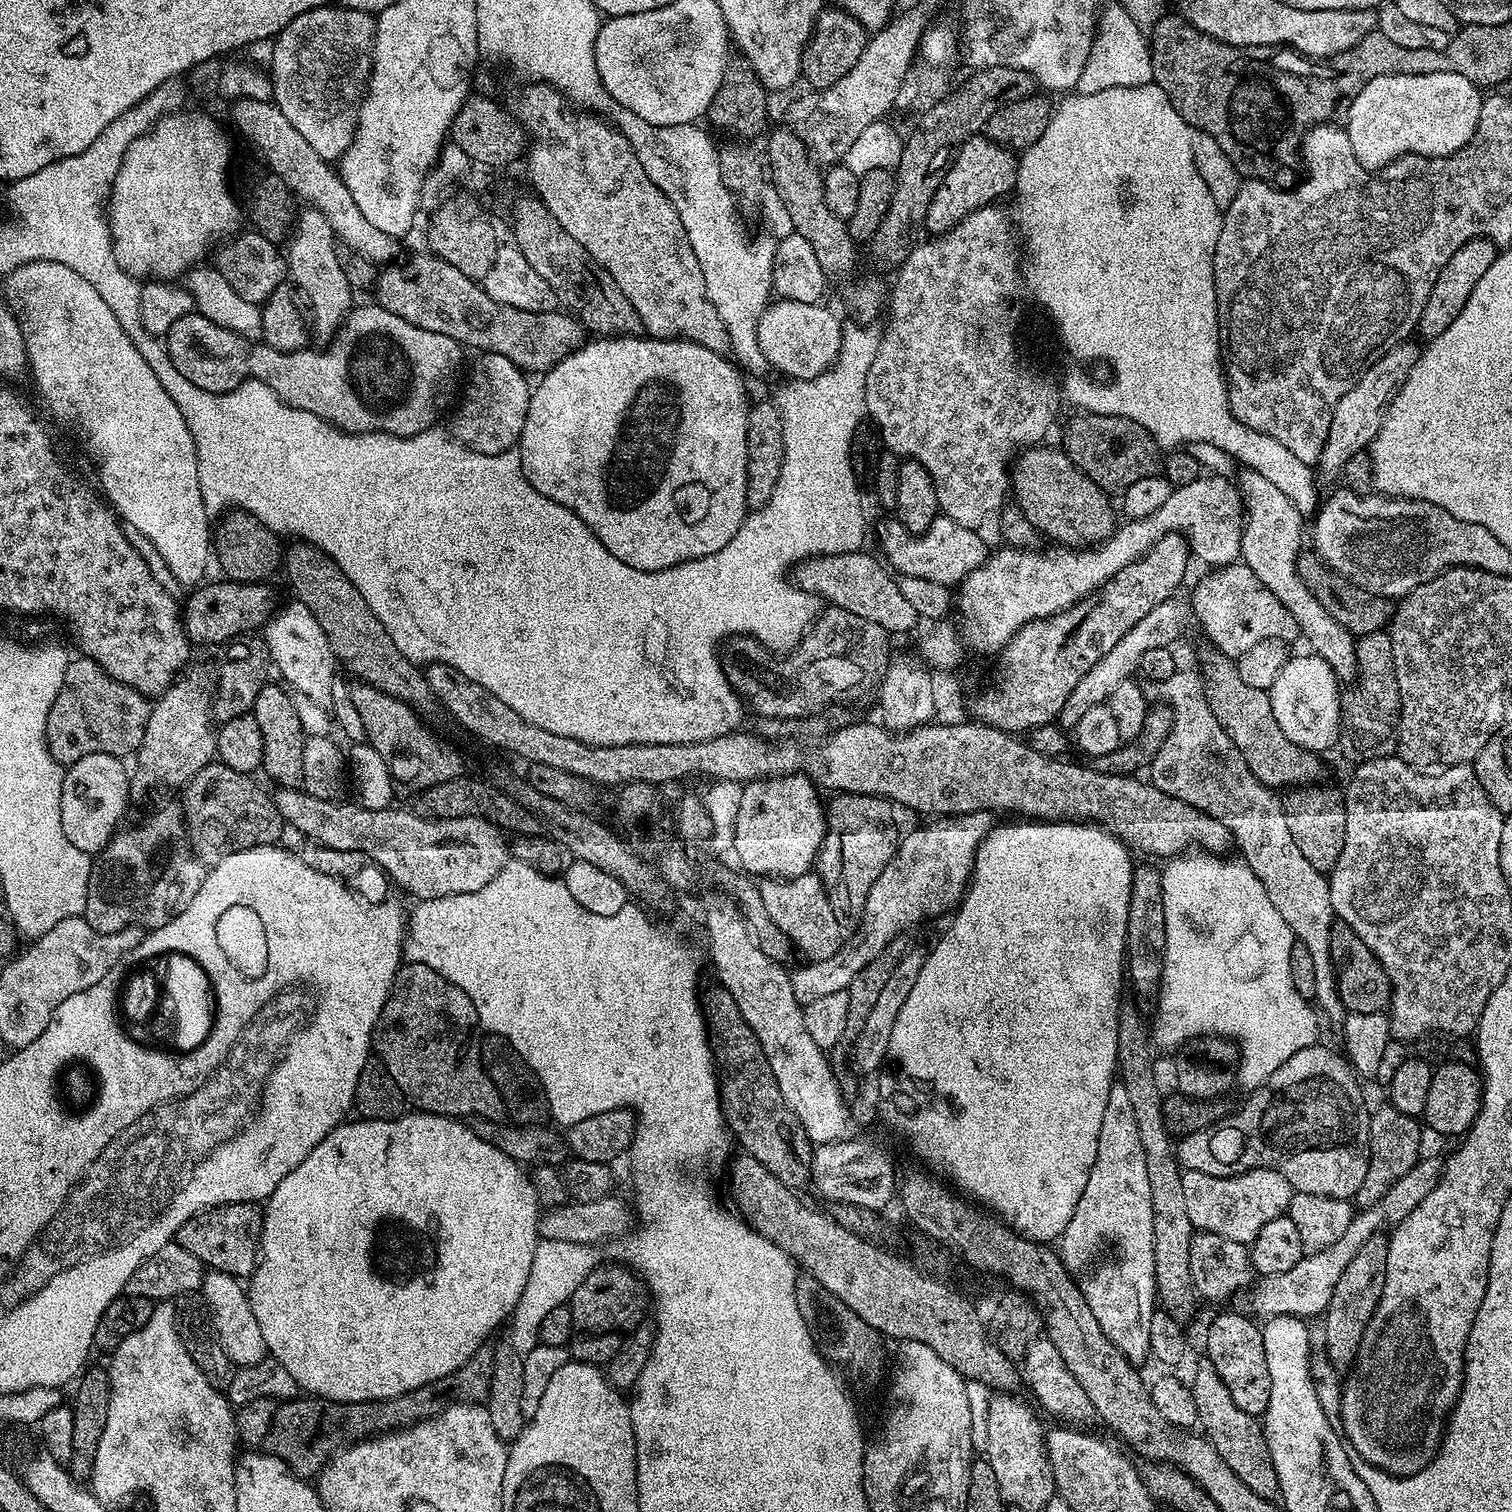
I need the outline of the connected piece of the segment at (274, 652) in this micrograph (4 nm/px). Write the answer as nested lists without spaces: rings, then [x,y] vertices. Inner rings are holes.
[[[300,601],[291,602],[282,609],[279,607],[264,627],[262,636],[269,650],[271,663],[295,693],[310,697],[316,704],[329,705],[332,701],[332,684],[338,676],[337,658],[311,610]]]

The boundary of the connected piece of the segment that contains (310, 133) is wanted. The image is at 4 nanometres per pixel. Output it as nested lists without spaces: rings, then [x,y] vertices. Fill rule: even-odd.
[[[329,4],[304,11],[274,38],[268,65],[273,104],[323,160],[339,161],[355,140],[359,106],[371,79],[371,52],[375,36],[376,19],[371,13],[347,8],[343,4]]]

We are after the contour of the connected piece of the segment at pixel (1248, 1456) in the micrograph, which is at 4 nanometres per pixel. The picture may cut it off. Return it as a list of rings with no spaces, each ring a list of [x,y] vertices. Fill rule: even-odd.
[[[1209,1362],[1196,1365],[1196,1373],[1190,1378],[1192,1394],[1197,1402],[1197,1418],[1203,1435],[1214,1446],[1214,1450],[1242,1478],[1250,1490],[1259,1496],[1275,1497],[1280,1490],[1278,1474],[1274,1470],[1274,1462],[1270,1458],[1268,1443],[1264,1437],[1264,1429],[1257,1417],[1246,1414],[1230,1396],[1226,1382],[1218,1374],[1218,1370]]]

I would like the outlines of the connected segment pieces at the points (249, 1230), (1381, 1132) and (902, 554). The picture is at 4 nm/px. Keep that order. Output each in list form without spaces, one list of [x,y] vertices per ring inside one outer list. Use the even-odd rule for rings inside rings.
[[[234,1202],[223,1204],[217,1208],[208,1208],[205,1212],[194,1214],[176,1232],[175,1243],[182,1246],[182,1250],[190,1250],[194,1258],[204,1263],[205,1269],[214,1272],[225,1272],[237,1278],[251,1277],[256,1270],[260,1258],[260,1235],[264,1225],[264,1214],[261,1205],[256,1202]]]
[[[1381,1103],[1381,1108],[1373,1107],[1368,1118],[1368,1169],[1366,1178],[1362,1178],[1362,1186],[1358,1186],[1354,1197],[1357,1209],[1374,1206],[1421,1159],[1418,1154],[1418,1138],[1422,1127],[1421,1121],[1410,1114],[1402,1114],[1392,1104]]]
[[[941,514],[921,536],[914,536],[900,525],[899,520],[889,518],[880,528],[880,548],[884,551],[883,559],[897,573],[956,586],[963,582],[975,568],[982,566],[982,562],[990,555],[990,548],[984,545],[980,534],[977,529],[962,526]]]

